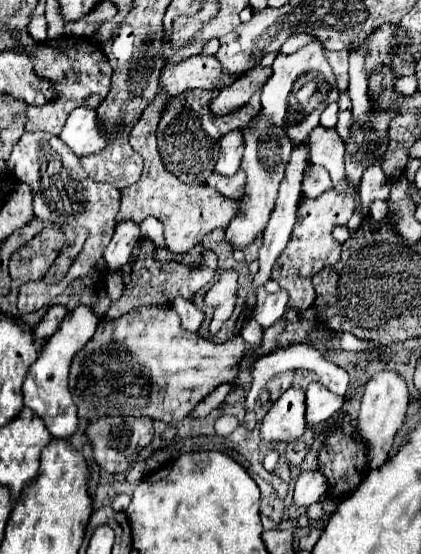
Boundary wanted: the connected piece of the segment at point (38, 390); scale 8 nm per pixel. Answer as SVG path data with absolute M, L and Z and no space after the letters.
M78 306L76 310L68 312L66 318L62 320L60 328L52 334L48 344L42 348L38 360L30 366L26 382L22 386L24 404L28 408L32 408L34 414L38 414L44 420L46 428L50 430L50 434L56 440L68 440L78 428L76 404L72 402L72 396L68 390L68 368L70 368L74 354L78 350L82 350L84 344L94 336L98 322L100 322L100 318L94 316L94 312L90 312L90 308L86 308L86 306Z

